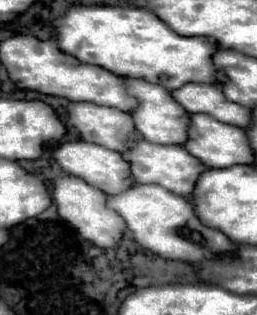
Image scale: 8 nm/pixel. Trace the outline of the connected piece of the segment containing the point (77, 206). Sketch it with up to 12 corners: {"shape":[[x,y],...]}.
{"shape":[[80,177],[54,179],[58,213],[84,239],[120,245],[124,219]]}

